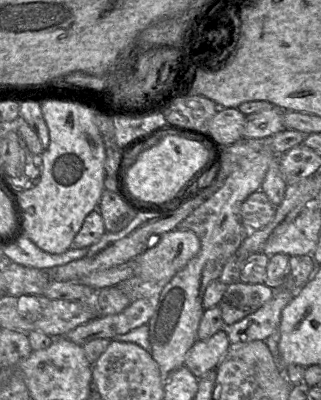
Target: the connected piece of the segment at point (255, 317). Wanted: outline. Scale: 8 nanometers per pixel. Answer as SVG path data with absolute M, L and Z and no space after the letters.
M287 288L275 289L274 295L257 311L247 315L234 325L227 327L231 345L261 340L278 333L283 309L297 292Z

